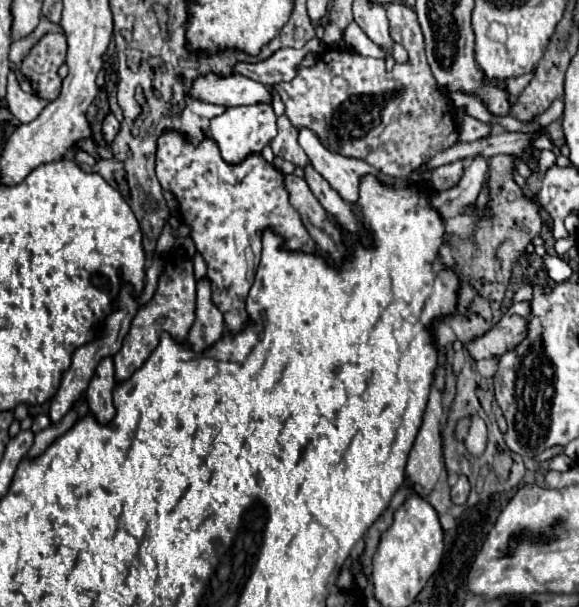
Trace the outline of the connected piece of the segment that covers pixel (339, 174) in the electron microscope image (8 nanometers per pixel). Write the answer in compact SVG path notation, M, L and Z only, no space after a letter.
M300 131L298 137L300 147L306 151L306 155L310 157L312 167L330 183L330 187L350 205L356 205L358 201L358 191L360 191L360 181L366 175L374 175L380 183L384 185L392 185L396 183L396 179L384 175L382 171L378 171L376 167L368 165L366 161L360 159L346 159L342 155L334 155L332 151L326 151L326 147L322 147L322 143L318 141L318 137L314 135L314 131Z

